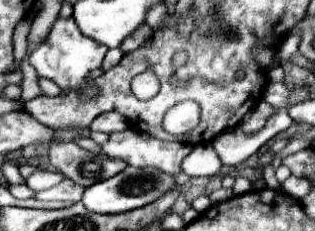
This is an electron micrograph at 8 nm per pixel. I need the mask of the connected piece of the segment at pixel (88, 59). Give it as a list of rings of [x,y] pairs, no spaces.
[[[59,17],[53,23],[49,35],[29,55],[29,63],[35,67],[35,71],[37,71],[39,77],[51,79],[63,91],[69,91],[69,89],[79,89],[79,87],[83,87],[85,83],[91,81],[93,71],[101,69],[105,53],[107,53],[107,47],[103,47],[101,43],[95,43],[95,39],[91,39],[91,37],[85,37],[79,31],[79,27],[73,21],[73,17],[67,17],[67,19]]]

